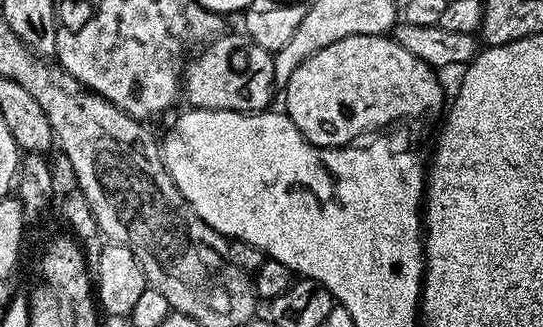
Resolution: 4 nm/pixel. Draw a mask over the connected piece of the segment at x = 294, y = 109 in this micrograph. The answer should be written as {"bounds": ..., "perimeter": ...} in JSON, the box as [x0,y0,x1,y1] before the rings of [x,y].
{"bounds":[284,34,442,146],"perimeter":[[[365,34],[348,36],[320,48],[308,60],[292,72],[284,88],[286,94],[285,113],[300,128],[302,135],[317,146],[349,146],[357,143],[361,134],[373,135],[385,131],[393,122],[401,118],[418,118],[421,114],[430,114],[442,106],[442,82],[438,79],[439,71],[433,66],[424,64],[408,48],[400,48],[393,37],[386,34]]]}

